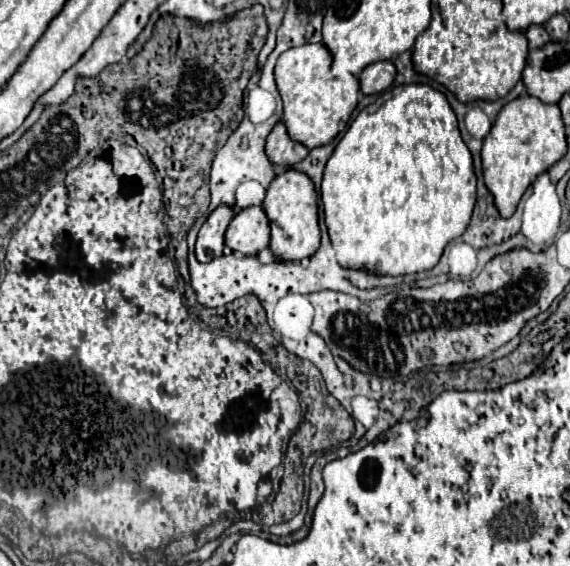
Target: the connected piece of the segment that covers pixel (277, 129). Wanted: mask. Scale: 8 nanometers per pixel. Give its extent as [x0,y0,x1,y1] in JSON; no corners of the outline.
[266,122,310,168]

